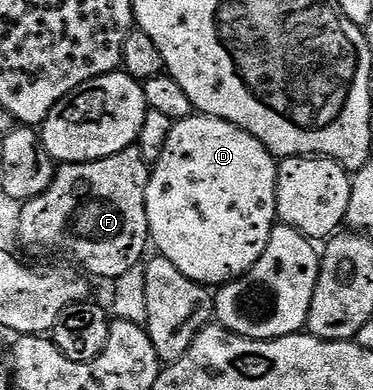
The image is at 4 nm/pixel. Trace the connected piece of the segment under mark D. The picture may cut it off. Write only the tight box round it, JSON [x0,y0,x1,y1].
[146,114,278,286]

